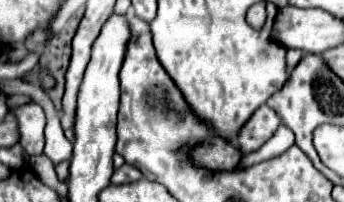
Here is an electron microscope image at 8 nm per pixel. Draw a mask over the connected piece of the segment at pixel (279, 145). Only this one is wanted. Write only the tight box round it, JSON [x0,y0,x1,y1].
[236,124,294,170]

